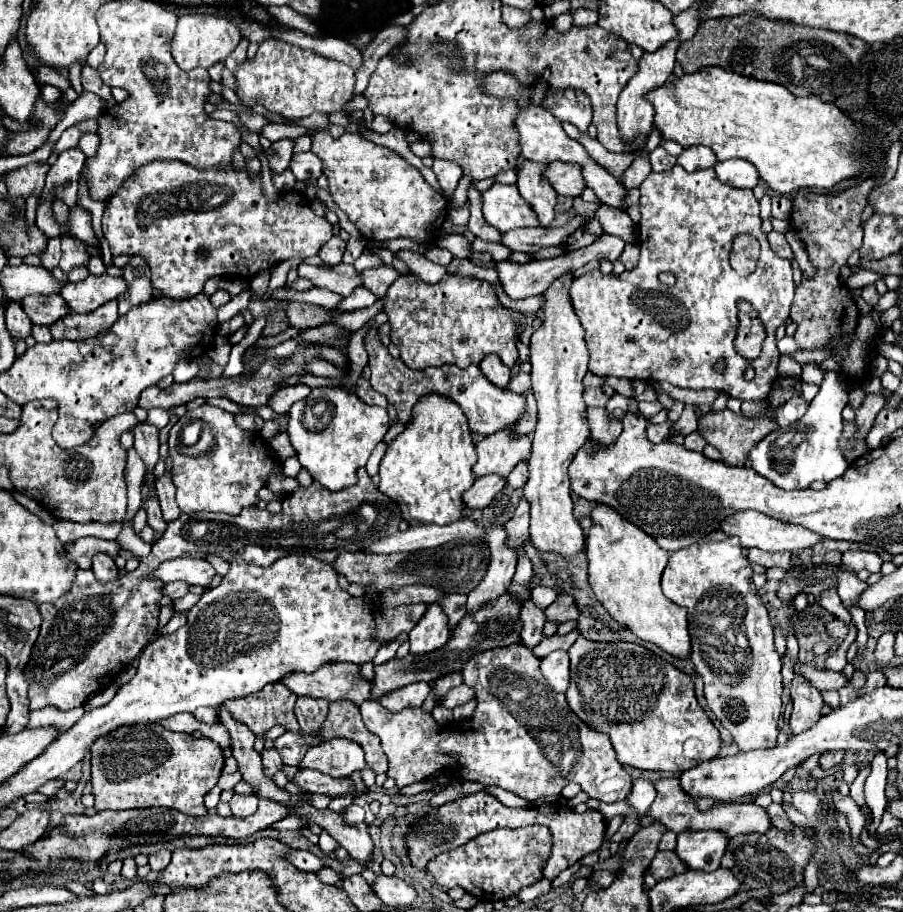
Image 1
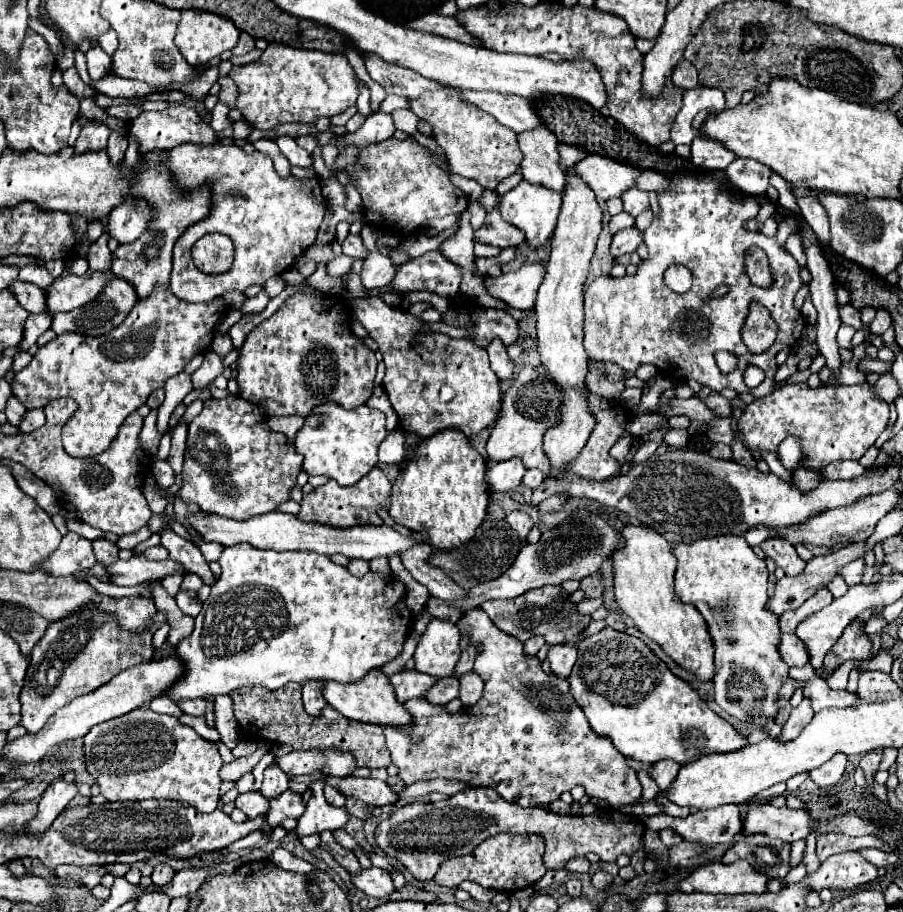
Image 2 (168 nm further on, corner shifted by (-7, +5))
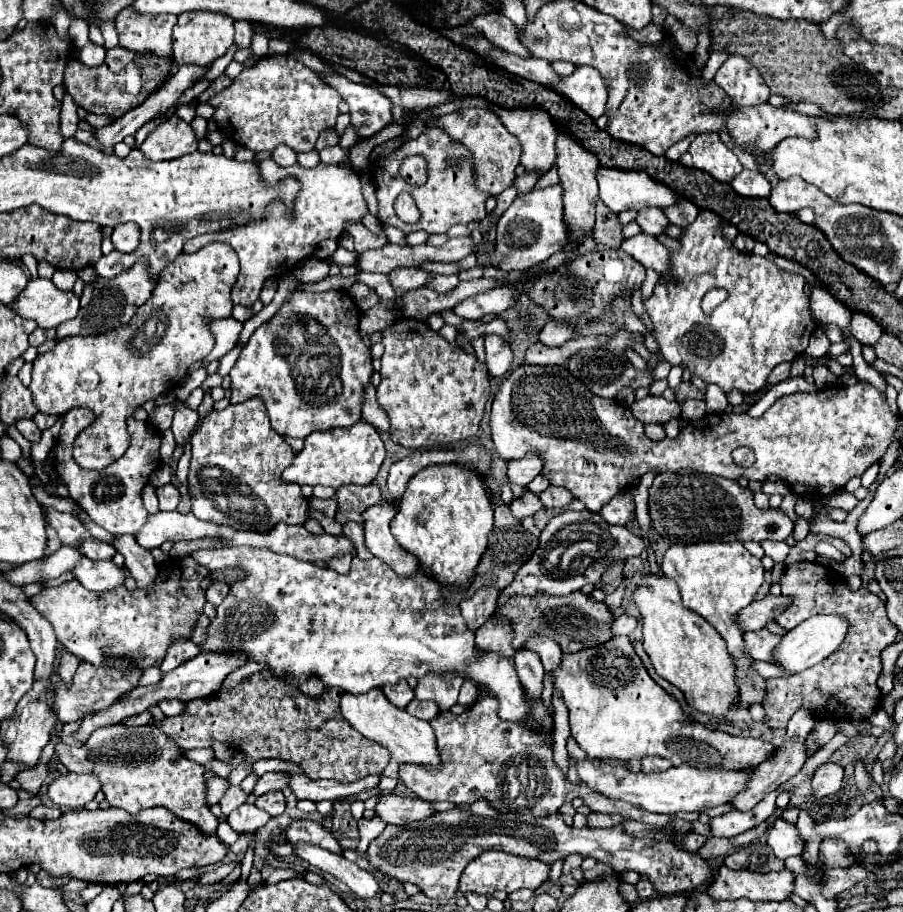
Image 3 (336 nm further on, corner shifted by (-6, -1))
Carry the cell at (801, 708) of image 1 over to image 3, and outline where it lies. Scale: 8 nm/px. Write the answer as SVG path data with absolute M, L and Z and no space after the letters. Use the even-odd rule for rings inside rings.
M795 739L783 741L783 745L775 751L773 759L761 763L761 767L753 771L753 781L749 781L749 789L745 789L745 793L737 793L737 797L733 797L729 805L737 811L753 809L767 793L775 791L779 785L797 775L805 761L807 755L803 743Z

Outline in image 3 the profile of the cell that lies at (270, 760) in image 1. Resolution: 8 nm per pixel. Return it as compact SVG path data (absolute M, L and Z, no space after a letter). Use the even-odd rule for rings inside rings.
M271 791L269 795L261 795L255 799L255 805L263 811L267 811L271 817L281 815L285 811L285 797L281 791Z

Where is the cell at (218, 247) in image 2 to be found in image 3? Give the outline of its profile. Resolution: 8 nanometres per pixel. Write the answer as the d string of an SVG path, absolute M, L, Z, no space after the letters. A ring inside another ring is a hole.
M211 243L191 255L181 253L177 261L171 261L161 271L149 301L145 301L145 305L137 309L137 313L127 325L121 325L101 335L65 337L55 345L55 349L35 359L33 381L29 391L33 393L33 401L41 413L61 415L73 407L87 407L97 415L97 419L87 429L83 429L75 439L73 455L79 467L103 469L113 461L117 461L129 447L129 433L125 427L125 419L133 415L133 411L141 407L145 401L157 399L159 395L173 391L175 385L179 385L177 381L181 381L187 375L187 369L195 361L201 361L211 353L215 337L209 329L209 323L215 319L231 317L233 309L231 289L237 281L237 275L239 275L237 253L233 253L233 249L225 243Z

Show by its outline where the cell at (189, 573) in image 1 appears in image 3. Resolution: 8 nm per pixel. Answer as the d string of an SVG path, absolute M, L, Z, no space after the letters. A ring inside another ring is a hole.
M83 557L71 573L89 591L109 591L123 585L123 571L113 561L91 561Z

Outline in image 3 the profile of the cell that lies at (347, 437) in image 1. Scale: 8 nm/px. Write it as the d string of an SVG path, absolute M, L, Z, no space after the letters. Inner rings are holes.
M359 421L353 427L311 433L309 439L305 439L303 451L297 453L293 463L283 471L283 481L311 485L311 487L325 485L333 489L339 489L341 485L351 485L351 483L369 485L375 481L383 459L385 459L385 447L377 429L367 421Z

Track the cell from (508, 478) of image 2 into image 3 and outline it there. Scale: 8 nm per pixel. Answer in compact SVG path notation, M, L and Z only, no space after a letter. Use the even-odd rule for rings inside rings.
M529 453L523 459L515 459L509 461L509 471L507 477L511 483L517 483L521 487L527 487L529 481L533 481L539 473L541 473L543 465L541 465L541 457L537 457L535 453Z

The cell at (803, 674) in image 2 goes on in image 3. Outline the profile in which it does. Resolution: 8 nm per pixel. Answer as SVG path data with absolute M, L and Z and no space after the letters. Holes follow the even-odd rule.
M756 660L754 661L753 666L765 679L783 677L783 675L787 675L787 671L782 667L768 662Z

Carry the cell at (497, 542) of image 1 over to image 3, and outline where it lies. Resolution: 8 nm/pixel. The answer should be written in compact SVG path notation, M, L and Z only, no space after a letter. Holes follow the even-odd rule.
M525 487L525 491L523 491L523 495L517 497L509 507L511 507L513 517L517 517L517 519L523 519L525 515L535 515L537 511L543 509L539 497L537 497L535 493L531 493L527 487Z

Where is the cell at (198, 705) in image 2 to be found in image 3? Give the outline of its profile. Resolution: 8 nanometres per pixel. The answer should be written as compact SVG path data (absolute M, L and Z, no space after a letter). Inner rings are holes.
M169 699L169 701L161 701L159 709L167 715L167 717L173 717L173 715L179 715L185 711L185 703L179 701L179 699Z

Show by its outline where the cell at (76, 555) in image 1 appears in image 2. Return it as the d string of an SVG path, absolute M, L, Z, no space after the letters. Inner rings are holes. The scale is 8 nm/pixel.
M66 533L62 537L60 547L50 555L50 559L44 563L44 571L60 577L60 575L72 575L78 571L86 571L96 563L94 551L92 551L92 541L76 535L76 533Z

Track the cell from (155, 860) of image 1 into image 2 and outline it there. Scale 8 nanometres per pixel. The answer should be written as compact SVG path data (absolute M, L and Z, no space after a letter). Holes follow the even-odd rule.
M160 863L160 865L154 867L152 881L154 881L156 885L164 885L164 883L168 883L172 877L174 877L174 869L172 869L168 863Z

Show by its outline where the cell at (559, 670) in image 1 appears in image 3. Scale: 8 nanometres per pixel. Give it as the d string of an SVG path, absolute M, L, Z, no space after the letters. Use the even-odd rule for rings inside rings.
M533 635L529 637L529 641L525 645L521 645L521 649L529 649L529 651L537 651L537 655L541 657L541 663L545 667L545 671L555 671L561 663L561 649L559 645L549 639L549 637L541 637L541 635Z

